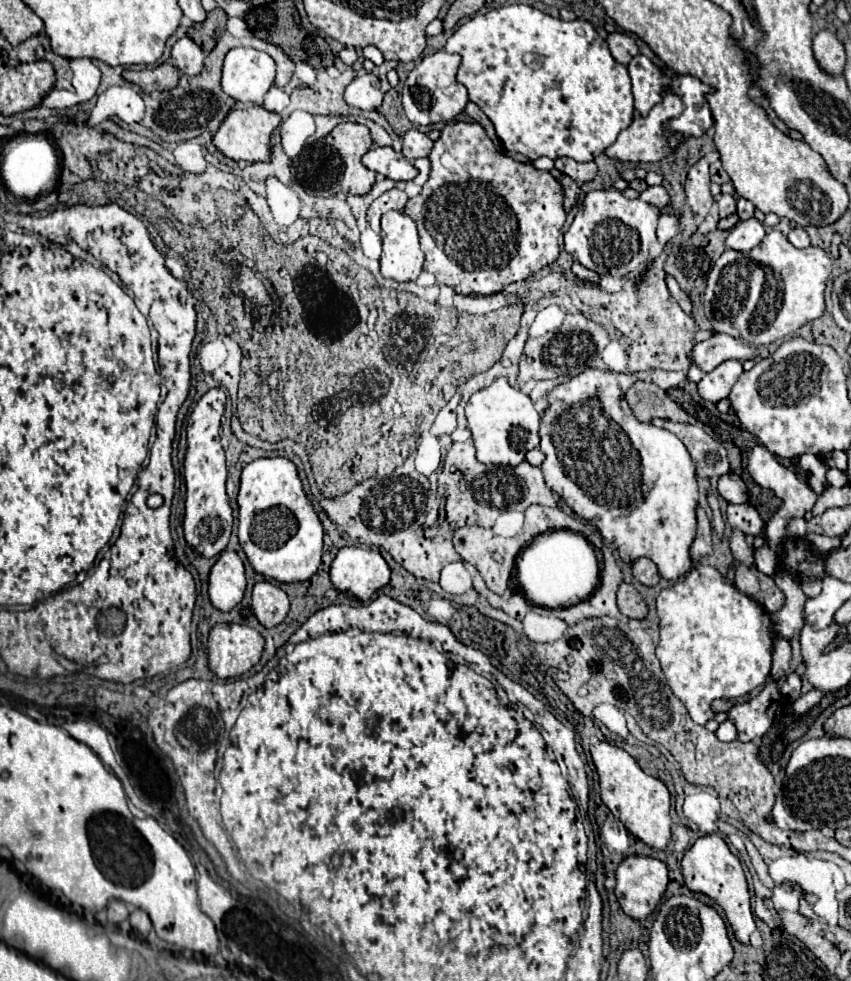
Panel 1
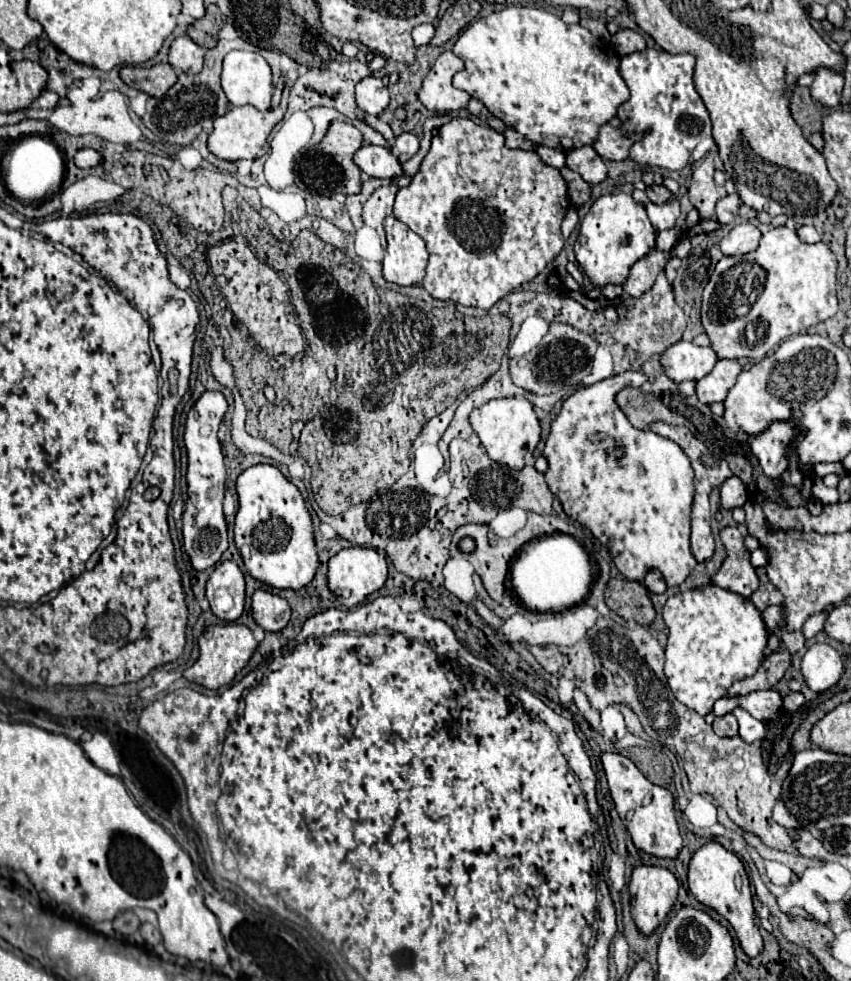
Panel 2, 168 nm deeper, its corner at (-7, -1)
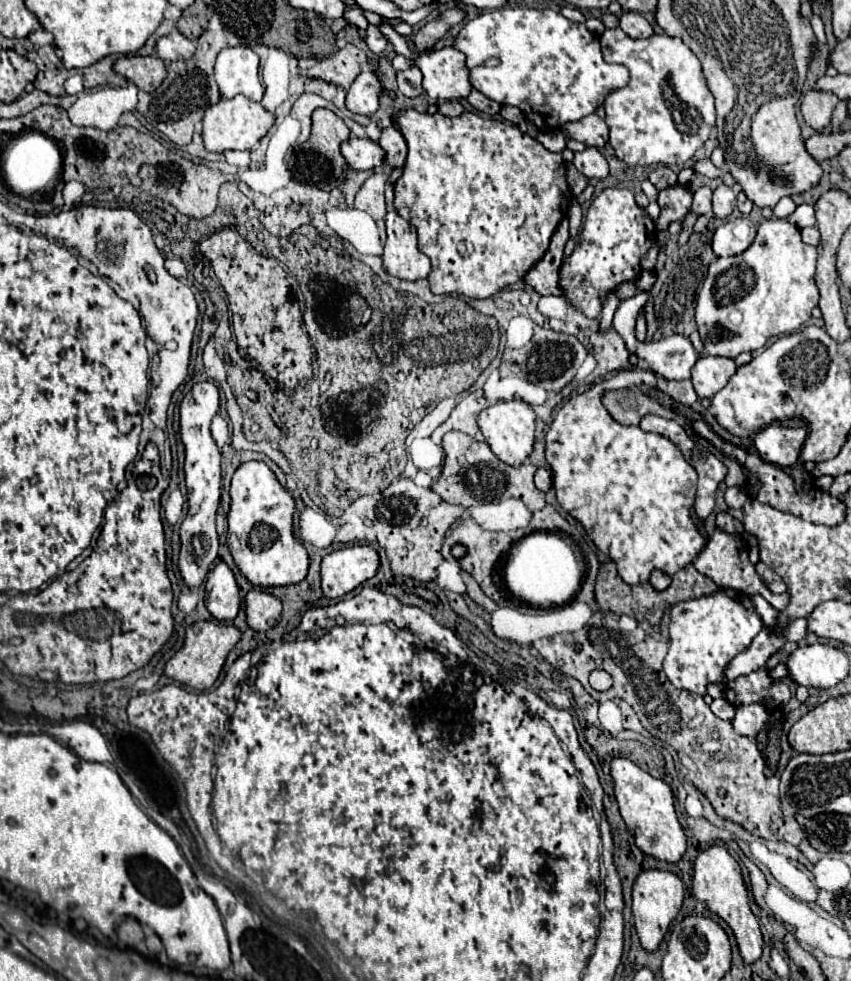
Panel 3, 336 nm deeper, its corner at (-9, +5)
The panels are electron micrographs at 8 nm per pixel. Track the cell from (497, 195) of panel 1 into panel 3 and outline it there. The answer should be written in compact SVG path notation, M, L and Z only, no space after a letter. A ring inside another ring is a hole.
M411 109L401 111L395 117L395 125L409 147L403 175L395 183L395 209L417 227L419 249L433 265L427 277L431 291L435 295L487 299L523 279L529 267L545 255L549 239L567 215L573 199L561 153L547 151L537 139L521 133L511 123L483 119L469 111L459 117L445 117L441 113L427 115Z

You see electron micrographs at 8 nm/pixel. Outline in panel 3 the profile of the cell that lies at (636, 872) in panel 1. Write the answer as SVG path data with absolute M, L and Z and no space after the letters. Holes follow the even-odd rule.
M643 869L633 885L633 919L635 919L635 929L641 939L641 945L645 951L655 951L659 943L663 941L669 923L677 917L681 903L683 903L683 893L685 885L679 879L679 875L671 871L661 871L661 869Z

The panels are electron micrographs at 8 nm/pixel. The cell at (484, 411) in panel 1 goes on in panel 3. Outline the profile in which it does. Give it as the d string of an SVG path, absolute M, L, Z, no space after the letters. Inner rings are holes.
M521 399L511 401L499 401L487 409L483 409L477 417L477 425L481 433L485 435L485 443L491 447L491 451L507 465L519 467L531 453L535 443L535 413L529 403Z

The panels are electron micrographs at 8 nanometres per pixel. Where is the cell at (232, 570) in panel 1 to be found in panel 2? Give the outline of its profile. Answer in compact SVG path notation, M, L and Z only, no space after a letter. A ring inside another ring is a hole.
M219 563L207 579L205 589L209 607L215 617L223 621L235 621L241 617L245 605L245 581L237 563Z

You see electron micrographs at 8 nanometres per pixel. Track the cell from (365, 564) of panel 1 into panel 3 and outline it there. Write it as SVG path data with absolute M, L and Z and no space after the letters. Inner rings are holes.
M353 545L329 553L321 563L323 593L329 599L343 597L367 579L375 577L379 555L369 545Z

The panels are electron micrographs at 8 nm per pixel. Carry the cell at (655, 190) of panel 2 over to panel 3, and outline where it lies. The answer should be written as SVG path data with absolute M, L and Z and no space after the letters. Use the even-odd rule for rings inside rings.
M673 185L661 189L657 195L657 203L661 207L661 217L657 219L657 229L667 229L671 221L683 221L691 209L693 195L689 189L681 185Z

